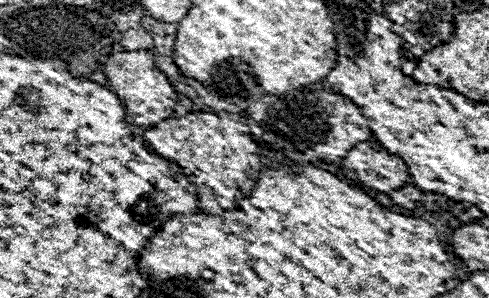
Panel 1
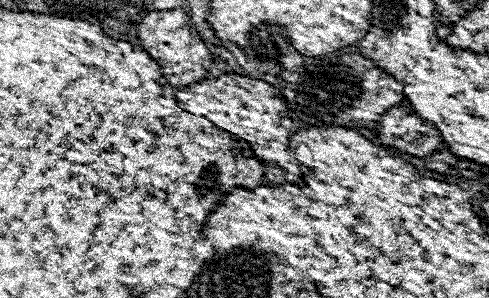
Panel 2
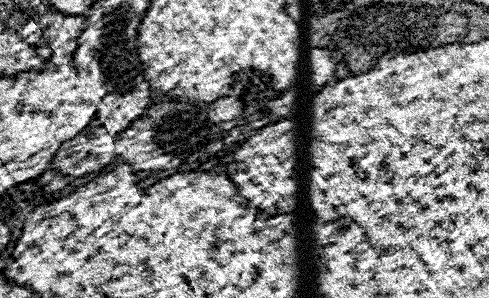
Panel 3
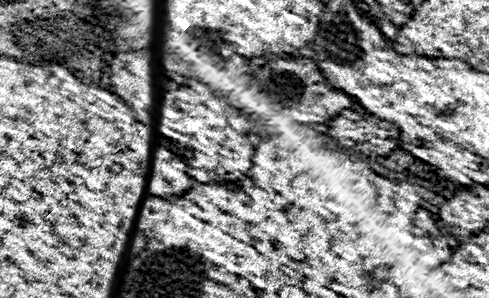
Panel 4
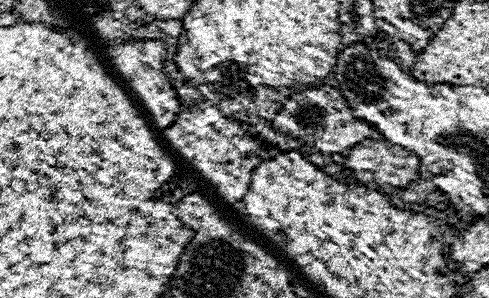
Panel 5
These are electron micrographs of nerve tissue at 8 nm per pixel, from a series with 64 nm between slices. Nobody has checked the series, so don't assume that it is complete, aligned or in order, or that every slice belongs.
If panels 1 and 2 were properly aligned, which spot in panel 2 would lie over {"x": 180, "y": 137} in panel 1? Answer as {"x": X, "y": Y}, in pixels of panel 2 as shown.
{"x": 214, "y": 100}

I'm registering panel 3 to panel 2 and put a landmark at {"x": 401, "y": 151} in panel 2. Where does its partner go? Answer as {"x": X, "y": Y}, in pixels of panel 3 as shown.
{"x": 95, "y": 171}

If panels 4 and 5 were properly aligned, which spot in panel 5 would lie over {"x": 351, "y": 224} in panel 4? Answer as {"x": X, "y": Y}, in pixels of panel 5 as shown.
{"x": 347, "y": 248}

